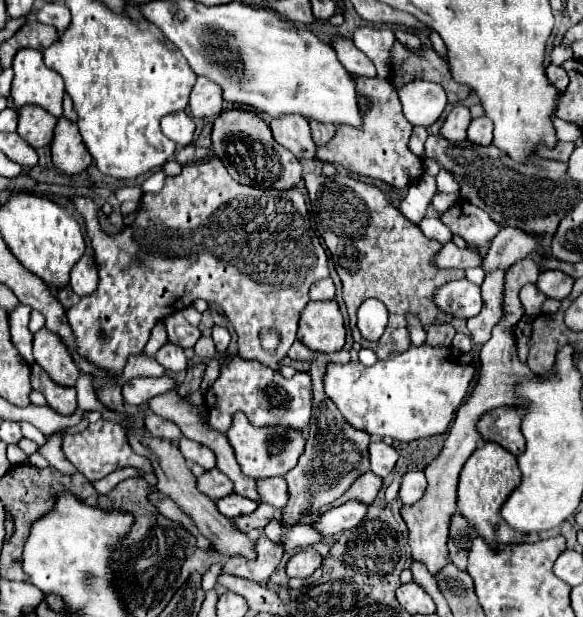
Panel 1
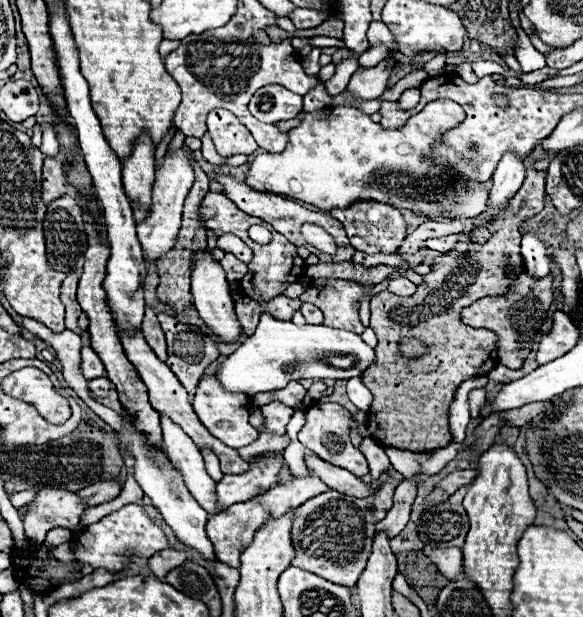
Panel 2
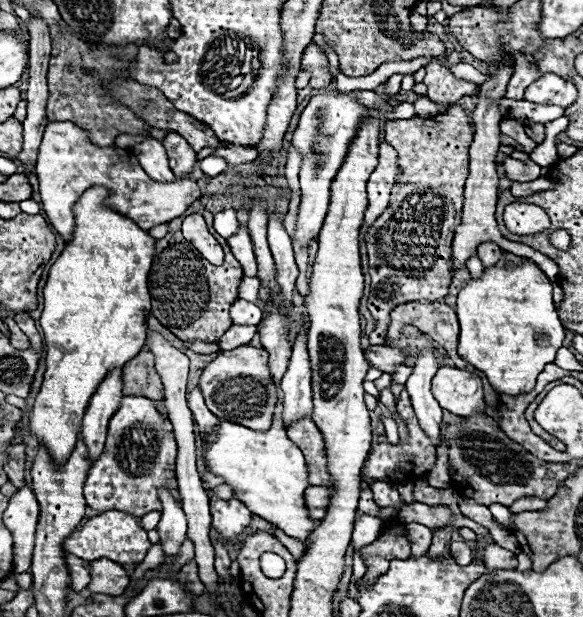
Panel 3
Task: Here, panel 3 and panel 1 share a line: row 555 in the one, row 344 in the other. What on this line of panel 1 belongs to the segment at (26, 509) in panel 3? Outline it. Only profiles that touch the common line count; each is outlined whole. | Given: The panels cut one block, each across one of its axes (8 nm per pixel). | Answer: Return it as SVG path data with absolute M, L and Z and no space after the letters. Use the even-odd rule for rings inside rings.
M18 304L12 314L10 314L10 336L12 336L12 344L18 348L20 356L28 362L34 364L32 358L32 332L28 330L28 322L30 322L30 312L28 306Z

